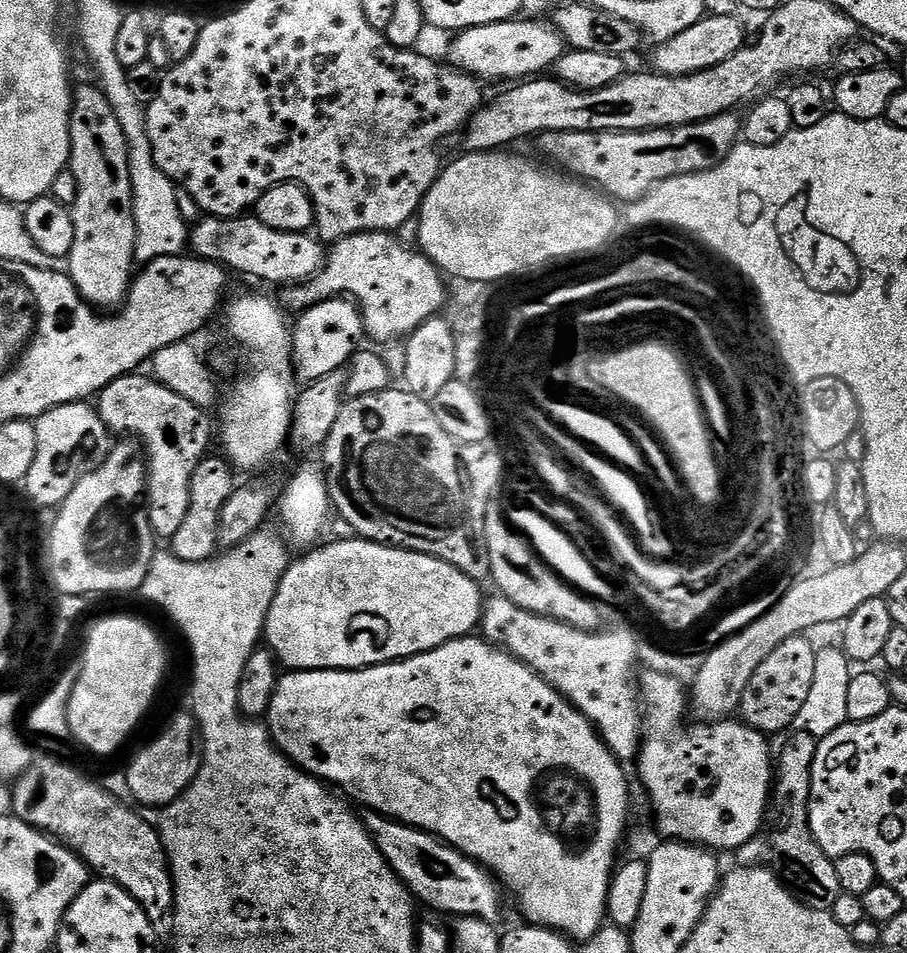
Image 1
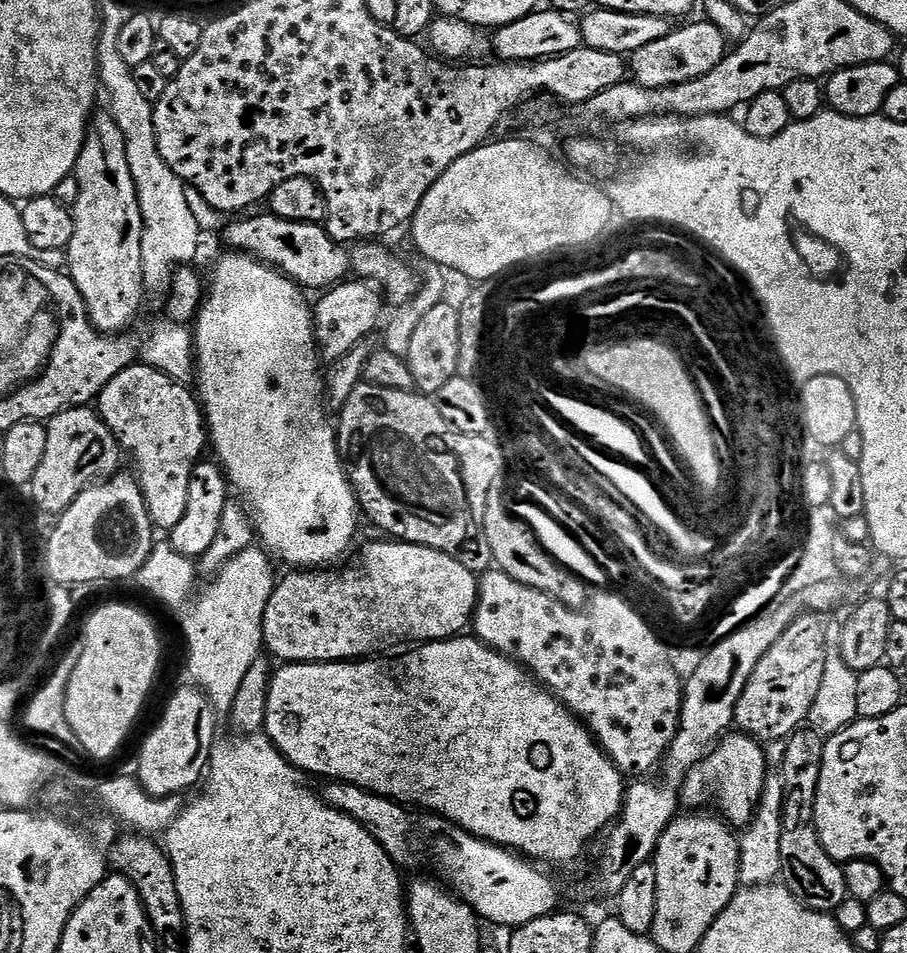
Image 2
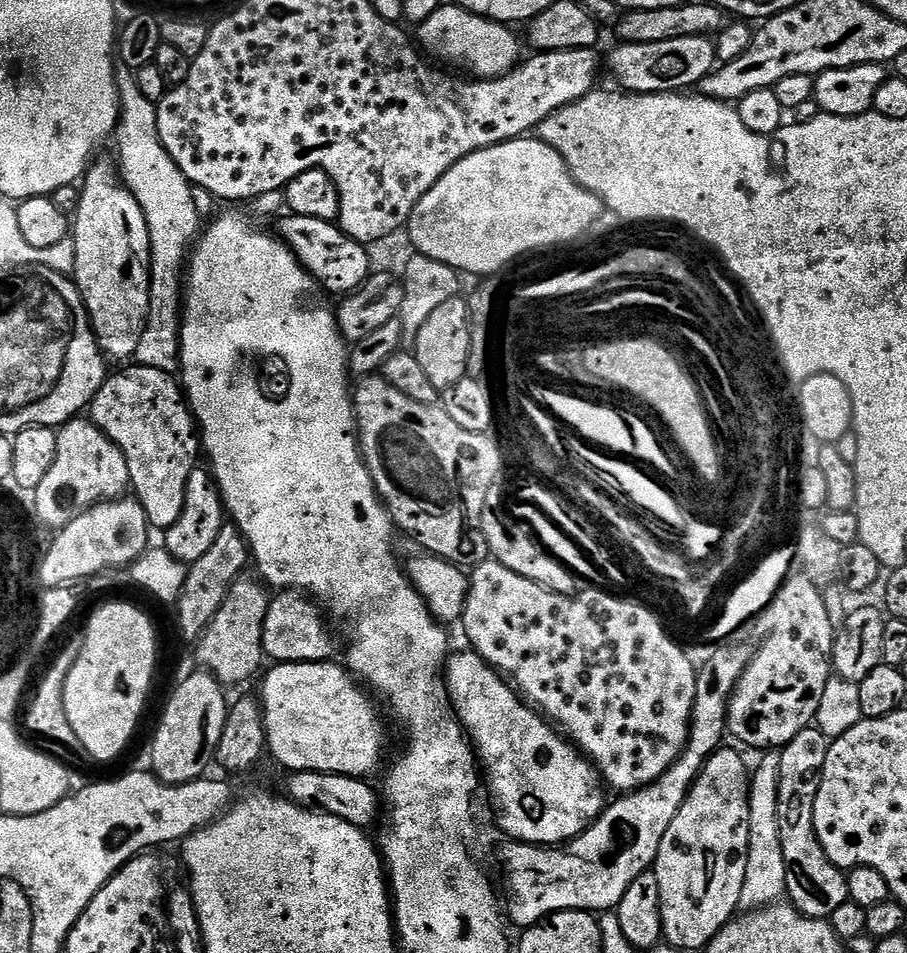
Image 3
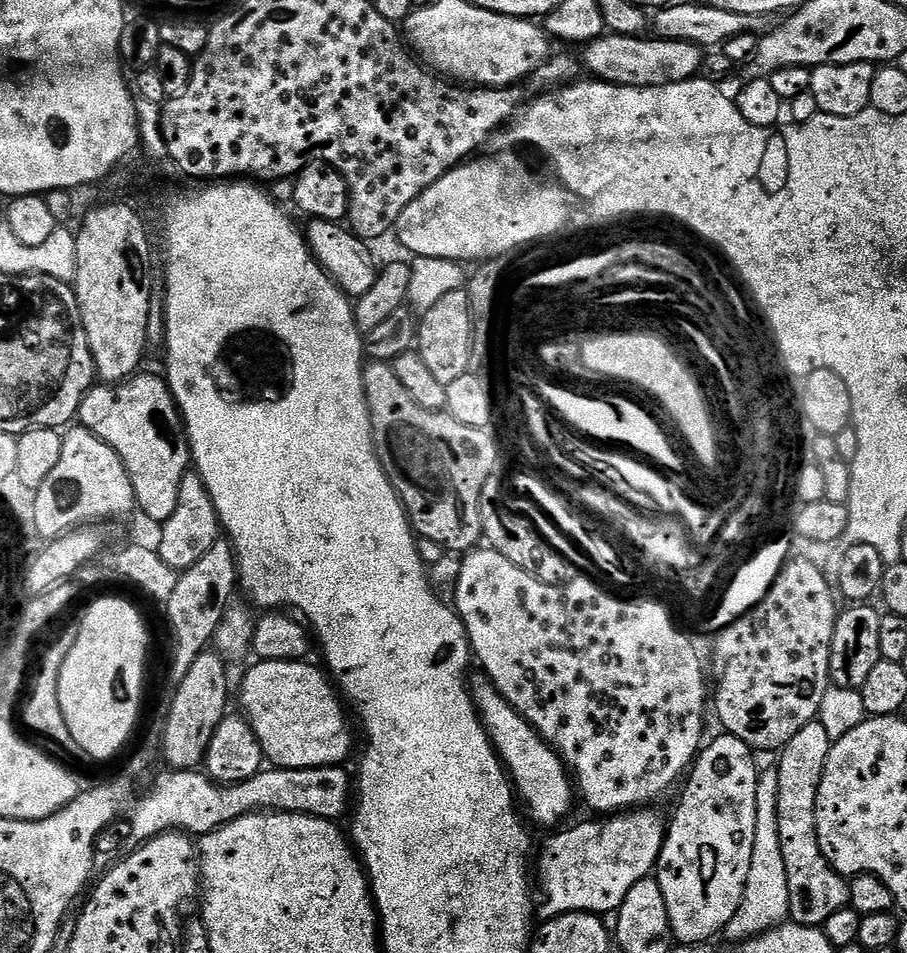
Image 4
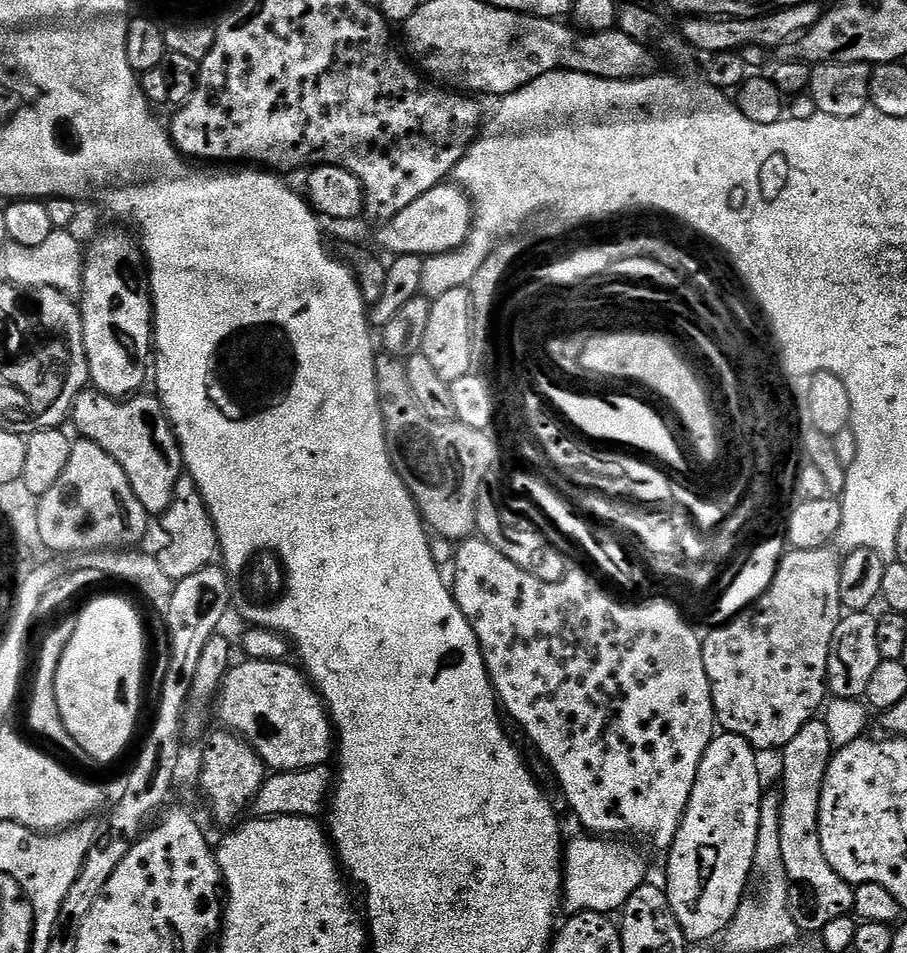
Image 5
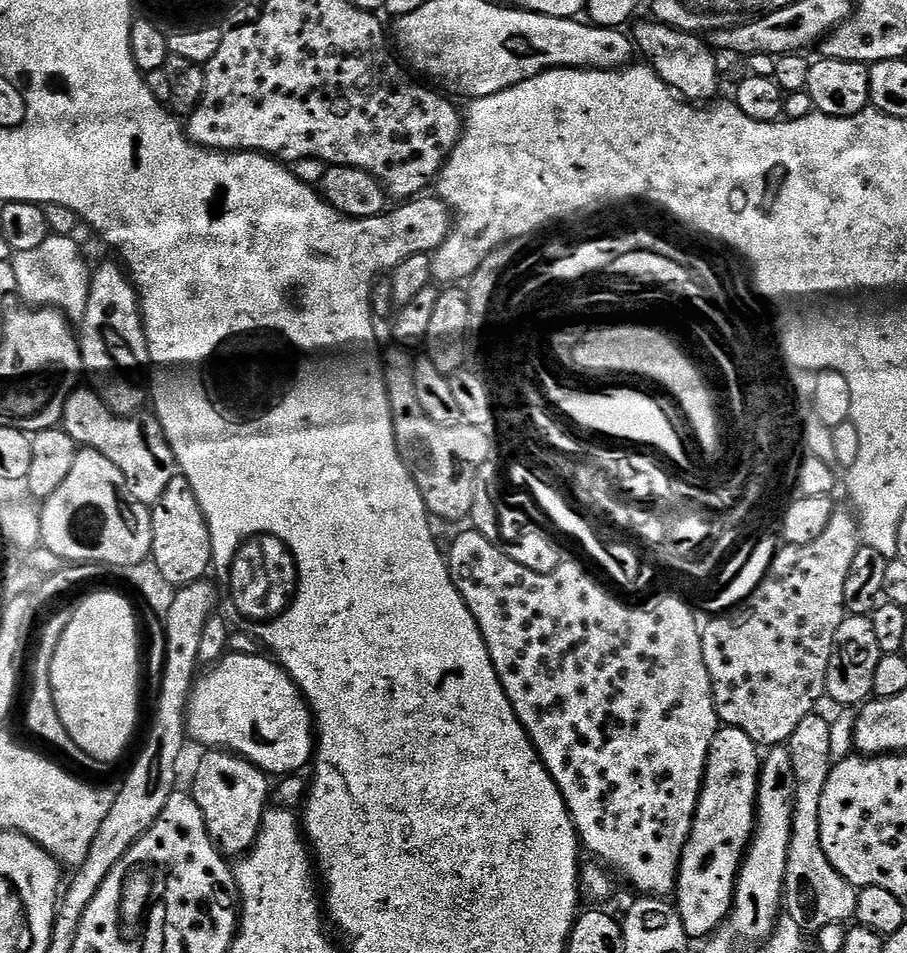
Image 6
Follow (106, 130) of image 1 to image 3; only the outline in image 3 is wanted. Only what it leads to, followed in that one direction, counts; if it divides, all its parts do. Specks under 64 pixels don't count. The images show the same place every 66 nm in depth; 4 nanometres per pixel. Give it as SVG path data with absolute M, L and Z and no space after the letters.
M97 159L82 177L78 210L70 224L70 238L76 251L74 283L84 299L84 308L92 324L92 333L105 357L129 360L135 357L139 339L147 324L150 310L151 246L147 233L146 216L135 200L115 163Z

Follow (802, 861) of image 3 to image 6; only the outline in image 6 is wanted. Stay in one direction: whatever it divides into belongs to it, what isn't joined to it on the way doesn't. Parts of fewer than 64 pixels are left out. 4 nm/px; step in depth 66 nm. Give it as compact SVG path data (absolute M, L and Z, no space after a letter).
M820 715L802 718L802 722L798 722L798 730L794 730L786 745L794 766L796 793L792 799L792 833L786 860L782 908L798 922L805 934L818 933L822 926L831 924L847 925L856 914L857 889L846 878L842 878L834 866L830 866L830 858L826 858L826 850L822 850L822 790L826 790L826 778L830 778L833 764L830 758L832 725L829 717Z

